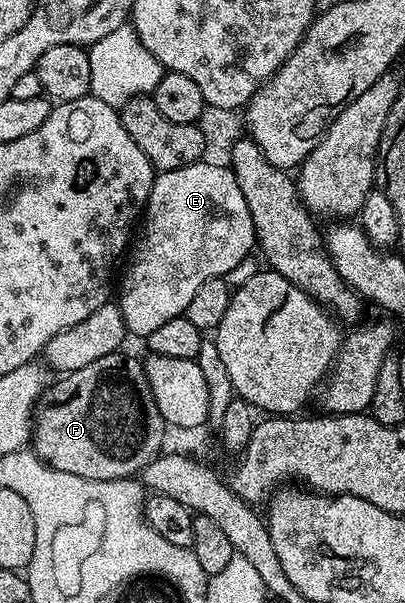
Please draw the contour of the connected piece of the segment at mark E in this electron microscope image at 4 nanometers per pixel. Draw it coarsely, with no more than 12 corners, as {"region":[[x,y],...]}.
{"region":[[230,167],[155,177],[117,296],[145,338],[256,251]]}

